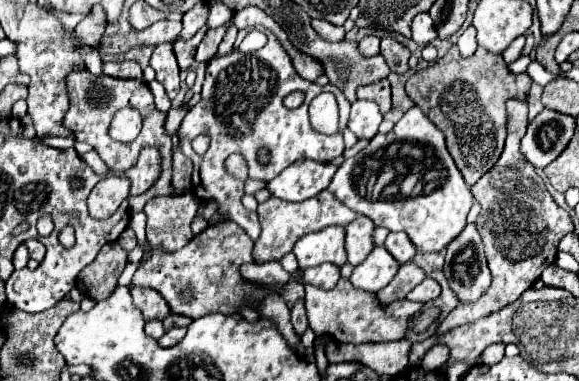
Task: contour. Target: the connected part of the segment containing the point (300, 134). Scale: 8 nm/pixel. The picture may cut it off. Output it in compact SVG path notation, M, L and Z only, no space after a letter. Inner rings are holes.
M256 28L268 36L268 42L264 48L244 54L238 50L240 42L246 36L246 30L238 32L236 44L230 54L216 56L208 62L206 66L206 78L202 86L202 98L200 102L188 110L184 116L176 136L178 136L178 148L194 160L198 166L198 176L200 176L200 186L202 186L202 200L212 200L218 204L216 214L228 220L234 220L240 224L246 234L252 240L258 240L260 236L260 222L258 214L250 212L242 206L242 196L244 196L244 180L234 180L226 168L224 160L230 156L230 152L242 154L248 162L248 178L256 180L270 180L276 178L284 168L288 168L294 160L310 158L322 164L330 164L334 158L342 156L344 152L344 140L342 140L342 130L348 124L348 114L350 114L350 102L344 98L344 94L334 86L318 86L314 82L304 80L292 66L290 56L278 42L278 38L268 30L268 28ZM302 90L306 94L306 100L300 108L288 110L284 106L284 98L294 92ZM322 92L332 92L338 100L340 106L340 132L338 134L320 134L310 126L308 120L308 104L312 102L314 96ZM200 134L206 134L210 138L210 148L204 156L198 156L192 150L192 140ZM260 148L270 150L270 162L262 164L258 160Z

